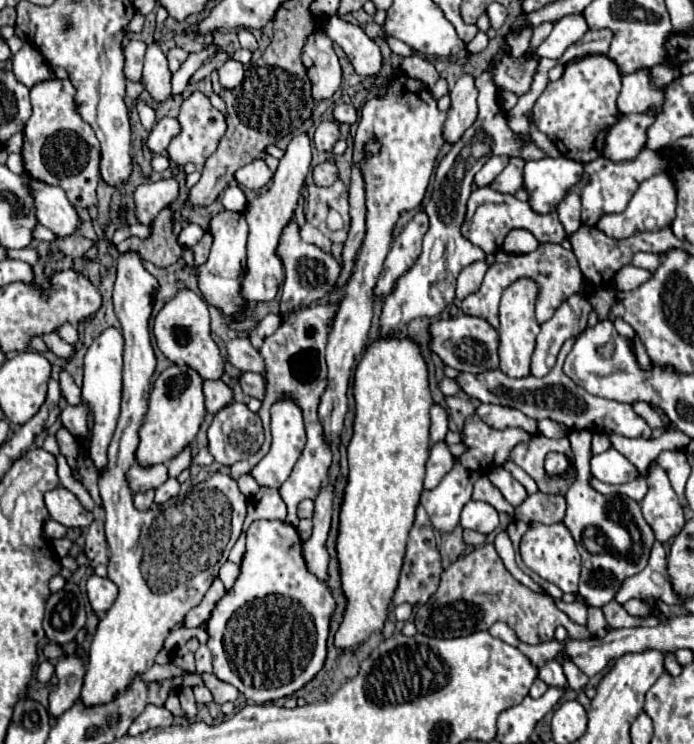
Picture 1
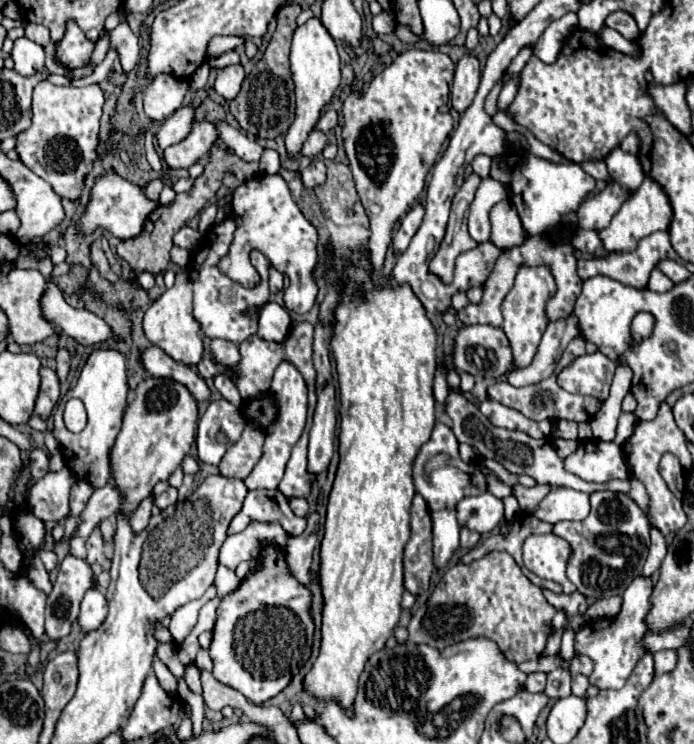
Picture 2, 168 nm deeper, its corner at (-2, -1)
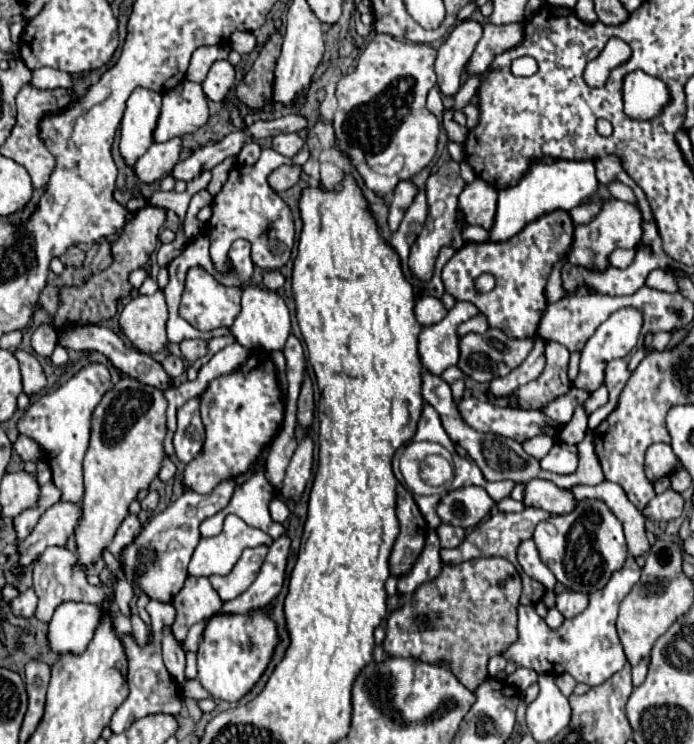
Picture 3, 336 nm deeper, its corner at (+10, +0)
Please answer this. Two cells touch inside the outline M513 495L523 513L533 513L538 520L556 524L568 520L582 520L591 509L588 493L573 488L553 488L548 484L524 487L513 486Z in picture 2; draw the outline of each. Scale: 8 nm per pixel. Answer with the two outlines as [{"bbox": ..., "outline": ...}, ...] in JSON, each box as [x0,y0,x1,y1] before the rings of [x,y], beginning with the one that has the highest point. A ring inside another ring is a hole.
[{"bbox":[513,484,553,513],"outline":[[[520,484],[513,486],[513,495],[518,500],[518,505],[523,513],[533,513],[543,498],[553,490],[552,485],[536,484],[533,487],[524,487]]]},{"bbox":[533,488,591,524],"outline":[[[553,488],[533,511],[533,516],[543,522],[556,524],[568,520],[582,520],[591,509],[588,493],[573,488]]]}]

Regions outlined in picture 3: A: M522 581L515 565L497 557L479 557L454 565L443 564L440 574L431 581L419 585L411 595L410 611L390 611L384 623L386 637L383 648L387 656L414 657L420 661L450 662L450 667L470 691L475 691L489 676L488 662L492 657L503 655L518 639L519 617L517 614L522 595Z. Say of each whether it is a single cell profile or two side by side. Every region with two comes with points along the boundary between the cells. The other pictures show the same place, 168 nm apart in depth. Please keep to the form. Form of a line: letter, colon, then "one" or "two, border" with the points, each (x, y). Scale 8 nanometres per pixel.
A: one

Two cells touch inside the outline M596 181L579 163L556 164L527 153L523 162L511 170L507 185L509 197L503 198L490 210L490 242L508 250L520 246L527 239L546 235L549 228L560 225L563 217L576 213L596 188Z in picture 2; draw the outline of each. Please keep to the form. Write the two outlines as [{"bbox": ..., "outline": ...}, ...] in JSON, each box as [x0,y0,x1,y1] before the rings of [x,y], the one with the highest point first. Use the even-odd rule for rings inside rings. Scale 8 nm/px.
[{"bbox":[507,153,596,239],"outline":[[[527,153],[523,162],[511,170],[507,185],[510,201],[520,217],[526,239],[546,235],[549,228],[560,225],[563,217],[576,213],[596,188],[596,181],[579,163],[556,164]]]},{"bbox":[489,197,527,250],"outline":[[[509,197],[503,198],[491,208],[489,224],[491,224],[490,242],[502,250],[515,248],[527,240],[520,217]]]}]

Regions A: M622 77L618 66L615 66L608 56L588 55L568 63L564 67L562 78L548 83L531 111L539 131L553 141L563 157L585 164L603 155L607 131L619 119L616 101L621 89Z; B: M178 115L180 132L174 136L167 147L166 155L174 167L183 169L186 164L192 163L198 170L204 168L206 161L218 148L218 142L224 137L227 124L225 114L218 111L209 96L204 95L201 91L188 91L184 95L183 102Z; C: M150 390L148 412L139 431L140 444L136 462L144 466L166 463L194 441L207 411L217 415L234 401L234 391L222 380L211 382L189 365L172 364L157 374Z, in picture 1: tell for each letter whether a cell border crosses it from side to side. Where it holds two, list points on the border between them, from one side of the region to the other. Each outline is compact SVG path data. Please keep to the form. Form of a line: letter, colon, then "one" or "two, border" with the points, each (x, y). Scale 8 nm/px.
A: one
B: one
C: two, border (204, 380), (202, 389), (204, 391), (204, 405), (207, 410)

